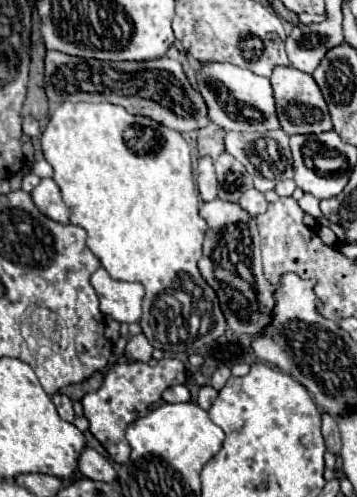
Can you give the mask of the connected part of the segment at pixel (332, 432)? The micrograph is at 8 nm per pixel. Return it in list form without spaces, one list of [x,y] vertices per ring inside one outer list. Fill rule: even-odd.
[[[322,414],[322,434],[326,440],[326,448],[334,454],[340,452],[340,430],[336,420],[330,414]]]

